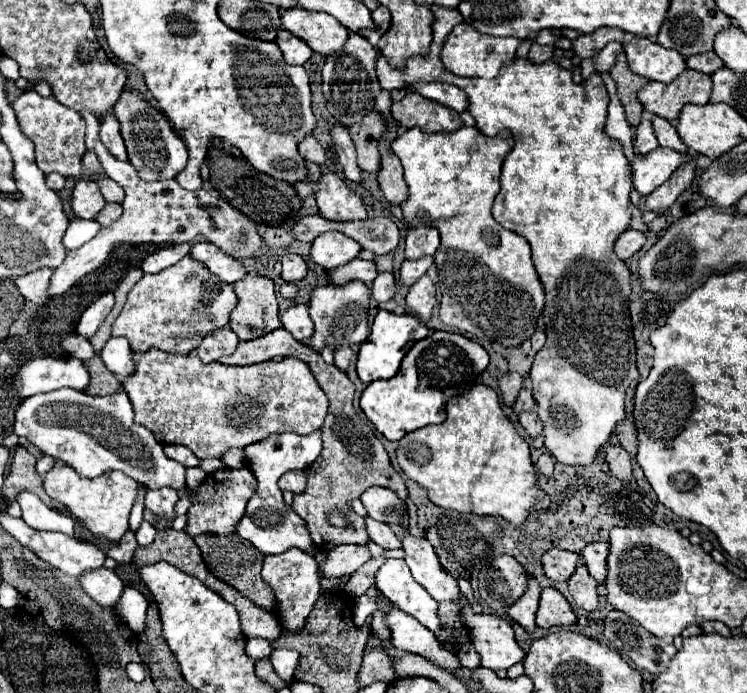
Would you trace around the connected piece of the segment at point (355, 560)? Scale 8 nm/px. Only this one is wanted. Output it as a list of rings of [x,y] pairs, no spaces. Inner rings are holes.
[[[335,546],[325,554],[325,560],[319,566],[323,578],[337,578],[345,574],[353,574],[359,566],[363,566],[371,558],[367,546]]]

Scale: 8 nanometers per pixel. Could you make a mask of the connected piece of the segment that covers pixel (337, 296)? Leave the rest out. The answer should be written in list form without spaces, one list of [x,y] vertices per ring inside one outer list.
[[[363,282],[315,288],[311,294],[311,302],[309,302],[309,316],[315,322],[315,334],[307,342],[307,346],[319,352],[325,346],[339,348],[343,344],[361,344],[369,336],[369,324],[367,324],[369,296],[371,292]]]

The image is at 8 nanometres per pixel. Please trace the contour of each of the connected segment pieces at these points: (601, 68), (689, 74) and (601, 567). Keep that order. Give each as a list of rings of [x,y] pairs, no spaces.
[[[609,42],[601,52],[597,52],[591,58],[585,58],[581,62],[581,74],[583,74],[583,78],[589,78],[591,72],[607,72],[613,66],[613,62],[615,62],[615,54],[621,52],[621,50],[623,50],[623,46],[619,42]]]
[[[683,70],[671,84],[649,82],[639,92],[637,98],[647,112],[659,114],[665,120],[677,120],[685,104],[707,104],[711,94],[711,78],[703,72]]]
[[[591,542],[579,554],[585,558],[585,566],[589,568],[591,576],[603,584],[605,580],[605,558],[607,558],[607,542]]]

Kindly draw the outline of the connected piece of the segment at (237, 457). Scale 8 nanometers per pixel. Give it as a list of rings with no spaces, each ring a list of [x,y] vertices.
[[[229,448],[229,452],[225,452],[221,460],[227,464],[227,468],[243,468],[247,464],[245,452],[239,448]]]

